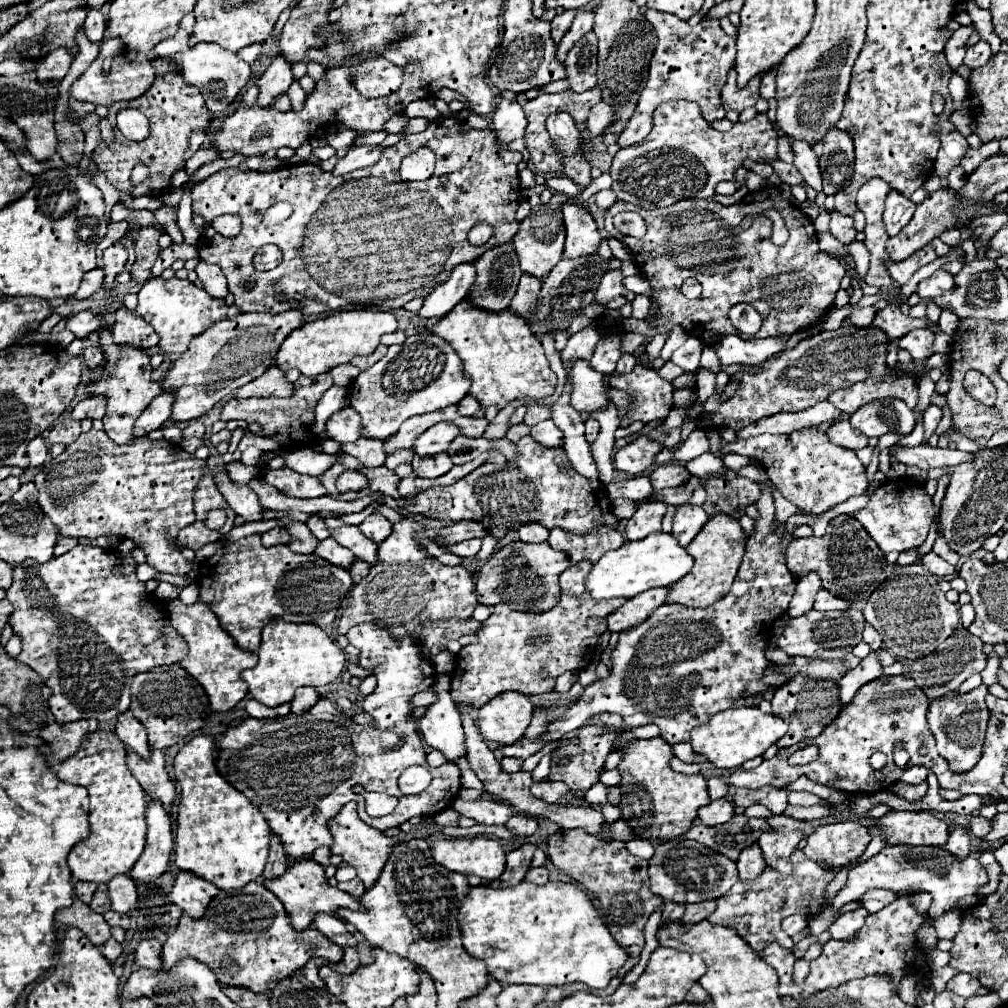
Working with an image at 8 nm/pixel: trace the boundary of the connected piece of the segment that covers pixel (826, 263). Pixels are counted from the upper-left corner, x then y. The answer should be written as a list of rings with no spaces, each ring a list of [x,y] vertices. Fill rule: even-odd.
[[[679,200],[673,206],[655,208],[655,210],[639,210],[639,214],[647,222],[647,234],[641,240],[619,234],[619,230],[613,226],[613,216],[617,212],[613,208],[609,208],[605,214],[605,230],[609,236],[621,238],[631,248],[637,266],[651,282],[651,286],[655,290],[653,300],[659,304],[659,316],[669,320],[667,326],[659,326],[659,332],[669,334],[669,328],[673,324],[679,324],[691,336],[701,338],[705,344],[715,344],[717,338],[723,338],[727,334],[739,334],[733,328],[733,324],[727,324],[727,312],[737,302],[749,302],[763,316],[763,326],[757,334],[753,334],[753,336],[739,334],[741,338],[749,340],[749,338],[793,334],[797,330],[803,330],[803,328],[823,320],[827,308],[835,300],[835,292],[839,290],[839,282],[847,272],[845,264],[841,264],[837,258],[829,256],[827,252],[819,250],[813,222],[807,214],[803,214],[803,210],[799,210],[797,206],[791,204],[787,210],[779,210],[779,212],[781,212],[785,226],[789,230],[789,240],[783,246],[777,246],[771,242],[771,226],[773,224],[761,212],[753,214],[753,224],[749,230],[735,230],[735,226],[739,226],[739,224],[729,222],[725,206],[719,202],[713,202],[713,200]],[[689,276],[697,278],[699,284],[703,286],[701,296],[695,300],[687,300],[681,294],[681,284]]]

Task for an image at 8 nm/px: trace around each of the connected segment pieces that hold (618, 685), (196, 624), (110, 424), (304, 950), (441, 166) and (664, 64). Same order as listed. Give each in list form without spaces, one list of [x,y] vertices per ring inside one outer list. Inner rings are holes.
[[[761,486],[761,496],[757,500],[757,510],[759,516],[755,518],[753,534],[747,540],[745,556],[739,568],[739,574],[733,582],[733,588],[727,596],[711,604],[709,608],[687,608],[681,604],[663,604],[653,618],[627,628],[625,632],[619,634],[619,642],[615,650],[611,652],[611,674],[607,678],[601,678],[587,686],[583,694],[577,698],[577,702],[563,712],[555,722],[549,724],[547,734],[541,740],[517,740],[517,744],[511,746],[501,746],[503,756],[515,756],[515,758],[529,758],[537,750],[543,748],[547,740],[559,740],[563,734],[581,728],[591,716],[601,714],[601,712],[615,712],[619,714],[629,728],[633,726],[643,726],[643,724],[657,724],[661,728],[661,738],[675,746],[681,742],[689,742],[689,734],[693,728],[705,724],[711,720],[713,714],[733,706],[735,700],[743,698],[745,688],[753,680],[763,680],[765,668],[769,666],[769,660],[765,658],[765,648],[767,648],[767,636],[771,634],[773,622],[787,612],[789,600],[795,592],[795,578],[789,572],[785,564],[785,554],[781,550],[783,536],[787,534],[785,524],[775,524],[775,506],[773,506],[773,496],[767,486]]]
[[[171,600],[167,604],[167,612],[171,626],[177,630],[179,636],[185,638],[189,646],[187,656],[179,664],[205,688],[211,700],[211,708],[215,712],[231,710],[247,694],[247,684],[239,678],[239,674],[241,670],[253,668],[257,664],[257,654],[241,650],[235,644],[235,640],[223,630],[219,618],[205,602],[195,602],[191,606],[185,606],[179,600]]]
[[[105,326],[99,332],[99,344],[103,348],[105,354],[105,364],[103,364],[103,372],[99,380],[93,380],[89,384],[85,384],[85,388],[89,390],[89,396],[103,396],[107,400],[107,410],[103,416],[105,422],[105,432],[109,434],[109,438],[117,444],[135,444],[139,438],[133,434],[133,426],[137,422],[137,418],[141,416],[141,412],[149,406],[149,402],[161,394],[161,384],[151,380],[151,356],[141,350],[141,348],[133,348],[133,346],[119,346],[113,342],[111,338],[111,328]]]
[[[249,882],[247,886],[239,890],[221,890],[207,906],[207,914],[201,918],[181,916],[179,924],[173,932],[167,934],[167,942],[161,948],[161,962],[163,968],[171,968],[177,960],[191,956],[211,968],[211,972],[217,976],[217,980],[225,986],[245,986],[253,992],[265,992],[273,990],[277,982],[283,976],[293,974],[295,970],[303,968],[307,960],[321,956],[329,962],[339,962],[343,958],[343,948],[333,944],[327,936],[321,936],[315,928],[307,928],[303,932],[297,932],[287,918],[287,912],[283,910],[283,904],[277,900],[275,894],[271,894],[263,884]]]
[[[457,116],[437,118],[429,122],[427,130],[421,134],[407,134],[405,144],[413,144],[413,148],[417,150],[429,146],[437,156],[435,172],[429,180],[425,180],[425,192],[429,192],[429,200],[435,200],[437,208],[441,208],[441,216],[445,216],[445,220],[449,220],[451,224],[449,234],[453,236],[453,248],[449,248],[449,256],[445,256],[445,268],[441,268],[441,272],[449,272],[457,264],[465,260],[477,260],[485,250],[509,242],[515,236],[519,228],[515,210],[521,202],[517,164],[523,156],[521,152],[499,148],[493,130],[475,130]],[[441,174],[449,176],[445,184],[439,182]],[[475,222],[489,222],[493,227],[494,233],[486,245],[474,246],[467,240],[467,234],[475,226]]]
[[[647,10],[645,18],[657,30],[657,48],[651,58],[647,86],[639,96],[635,114],[629,118],[625,130],[617,138],[617,144],[621,148],[643,142],[653,128],[655,108],[669,100],[683,98],[697,102],[707,122],[725,118],[725,108],[721,104],[721,88],[725,84],[729,68],[735,64],[735,40],[723,32],[719,20],[701,20],[697,26],[689,26],[677,16],[669,16],[657,10]],[[685,40],[695,42],[685,44]]]

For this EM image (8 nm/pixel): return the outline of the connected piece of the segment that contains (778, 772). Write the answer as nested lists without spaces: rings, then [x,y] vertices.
[[[791,748],[779,750],[773,758],[763,760],[753,770],[737,768],[729,776],[729,784],[733,784],[735,788],[761,788],[765,784],[779,786],[779,788],[787,786],[795,780],[795,778],[791,778],[791,766],[787,764],[789,756],[791,756]]]

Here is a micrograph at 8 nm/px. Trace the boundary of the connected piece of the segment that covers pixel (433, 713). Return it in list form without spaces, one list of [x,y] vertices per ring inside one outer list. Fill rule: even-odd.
[[[447,674],[437,676],[437,682],[433,684],[437,700],[427,706],[427,712],[419,718],[419,730],[431,748],[441,750],[447,760],[457,760],[459,756],[465,756],[465,746],[461,716],[449,694],[449,684],[451,678]]]

